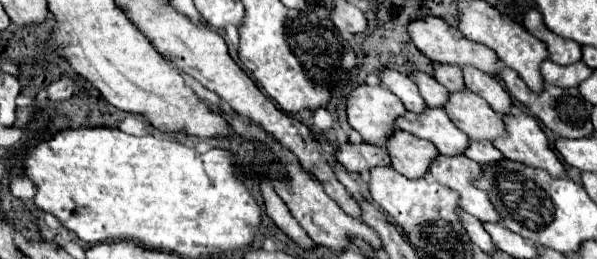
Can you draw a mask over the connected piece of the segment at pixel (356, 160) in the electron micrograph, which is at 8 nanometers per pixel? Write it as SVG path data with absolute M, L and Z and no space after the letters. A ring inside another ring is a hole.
M342 144L336 152L338 162L354 174L368 172L376 166L392 166L388 150L382 146L370 146L370 144Z

